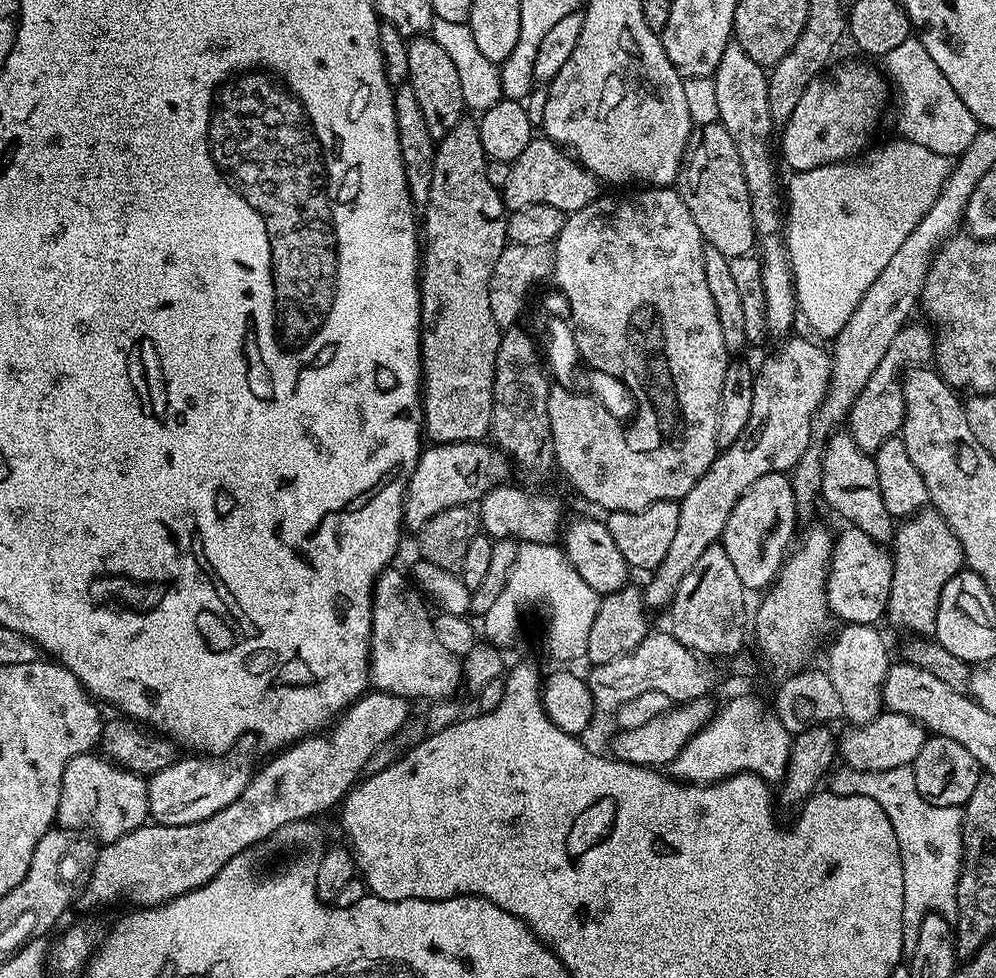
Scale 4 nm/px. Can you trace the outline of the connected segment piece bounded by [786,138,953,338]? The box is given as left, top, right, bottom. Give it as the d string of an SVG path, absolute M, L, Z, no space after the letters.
M903 138L895 139L890 144L882 145L880 149L869 156L865 164L856 164L860 162L841 162L818 166L814 170L796 172L793 175L793 180L788 184L788 198L786 194L787 259L791 263L799 315L802 320L805 320L817 332L817 334L815 333L817 337L828 336L827 338L834 338L840 333L842 326L846 326L846 322L850 320L850 314L854 314L858 302L862 302L862 294L866 294L870 282L874 282L874 278L878 278L878 274L882 274L886 262L890 262L890 258L894 258L894 253L897 252L898 246L902 246L902 242L906 242L906 238L910 238L910 230L914 230L914 226L918 226L918 222L926 214L926 210L930 210L930 206L934 206L934 198L938 198L942 186L948 181L948 175L952 173L953 161L949 157L934 154L934 150L926 150L926 146L918 146L918 142L910 142Z

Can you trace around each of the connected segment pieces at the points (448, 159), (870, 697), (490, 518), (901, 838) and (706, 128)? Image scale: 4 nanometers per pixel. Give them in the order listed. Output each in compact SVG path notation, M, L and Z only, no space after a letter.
M461 119L459 124L455 124L453 128L447 132L445 136L439 137L436 157L434 157L434 179L430 181L430 198L428 205L422 210L422 267L420 270L420 370L422 373L422 403L424 405L424 432L429 441L438 444L453 444L454 442L466 442L467 440L484 440L492 430L492 391L494 390L495 376L495 358L498 355L498 346L502 330L494 322L494 313L490 310L490 274L494 274L494 262L498 262L498 254L502 254L505 244L509 243L508 238L508 212L504 203L504 197L501 189L490 186L490 178L486 178L486 166L488 165L488 157L482 150L482 142L480 141L480 130L475 119Z
M844 624L841 632L837 634L832 649L828 652L828 665L826 671L830 682L834 682L834 690L838 690L838 699L842 702L844 711L843 719L852 726L869 724L874 717L880 715L884 708L883 687L886 682L886 674L890 667L888 660L888 648L880 637L880 628L870 624Z
M499 484L478 501L481 529L491 536L493 541L511 537L520 542L555 545L561 539L562 529L566 524L563 506L552 496L527 492L524 488L515 488L514 484Z
M840 766L831 773L831 780L831 791L838 796L851 796L878 802L886 818L890 818L890 826L894 826L894 834L898 834L898 850L902 858L904 883L902 910L904 946L905 949L911 950L916 946L918 932L926 917L930 914L955 913L958 878L964 855L963 811L960 808L934 806L926 802L926 798L918 794L918 786L914 782L911 767L863 772L857 768Z
M719 122L704 124L701 128L700 125L693 127L684 151L684 161L680 163L678 191L707 247L728 257L749 254L757 247L758 237L750 194L746 190L746 174L742 174L742 158L738 158L734 138L726 134Z

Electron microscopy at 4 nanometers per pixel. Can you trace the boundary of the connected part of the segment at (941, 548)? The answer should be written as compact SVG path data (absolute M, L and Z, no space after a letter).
M925 506L912 513L901 524L904 525L895 529L894 543L890 548L892 581L886 616L889 621L892 619L898 625L907 628L912 632L910 634L932 636L936 632L938 602L941 601L942 590L946 590L946 582L950 582L950 578L954 578L954 574L958 574L965 567L964 551L944 515L931 506Z

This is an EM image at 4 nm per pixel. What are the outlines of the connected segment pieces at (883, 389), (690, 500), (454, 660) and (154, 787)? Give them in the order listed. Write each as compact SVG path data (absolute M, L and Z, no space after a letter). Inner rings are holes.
M909 322L902 330L898 330L898 334L894 334L890 350L886 350L882 362L878 362L878 370L870 374L866 386L862 386L862 394L858 394L852 409L848 411L846 430L864 452L875 454L878 446L882 446L882 442L897 435L904 427L904 392L898 373L913 366L927 365L933 359L934 332L927 323L924 324ZM896 371L898 371L897 376Z
M796 335L781 339L777 343L780 345L761 362L760 368L758 364L754 372L754 403L750 405L750 422L746 422L746 428L731 446L717 451L710 470L706 470L706 474L702 474L702 478L698 478L698 482L694 482L684 499L679 501L678 531L674 534L670 550L666 550L666 558L662 558L660 565L651 569L649 576L652 577L649 578L648 585L643 585L642 588L647 607L667 607L671 603L682 578L690 574L690 566L698 562L698 558L711 544L719 541L720 535L724 533L726 518L730 518L730 510L734 510L738 498L746 494L753 482L762 478L762 474L791 473L802 454L813 445L812 424L814 428L814 417L819 413L820 405L828 394L828 383L832 377L832 357L815 344L815 339L807 340L804 336Z
M389 566L385 568L384 573L382 573L381 576L379 576L376 580L376 590L372 593L372 655L370 657L370 684L373 689L382 691L382 692L389 692L390 694L394 694L395 696L402 696L405 698L413 698L412 696L425 696L426 699L428 699L428 702L448 702L453 699L452 695L455 694L456 691L459 690L460 684L462 688L462 681L464 680L464 670L462 667L462 660L461 657L455 656L454 654L450 654L450 650L446 650L446 646L442 646L442 642L438 640L438 634L436 633L436 626L434 623L434 616L433 613L428 613L429 605L426 603L425 597L421 595L419 591L414 587L413 581L409 579L407 575L405 577L402 573L399 572L398 569L396 569L396 566Z
M188 754L177 758L166 770L158 770L147 777L148 815L162 826L186 826L208 820L218 810L230 806L246 790L250 771L244 764L232 758L205 758L200 754Z

